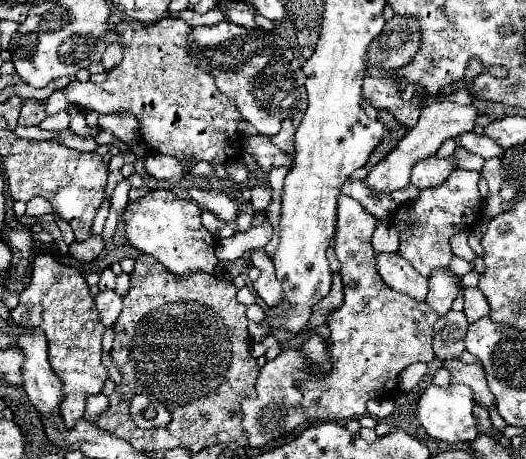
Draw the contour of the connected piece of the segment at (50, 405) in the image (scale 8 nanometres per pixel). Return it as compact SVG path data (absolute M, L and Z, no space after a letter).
M29 328L31 334L21 334L17 338L17 348L25 354L25 366L21 366L21 376L25 382L25 392L33 406L49 418L59 412L61 404L61 380L55 376L47 358L47 338L43 330Z

